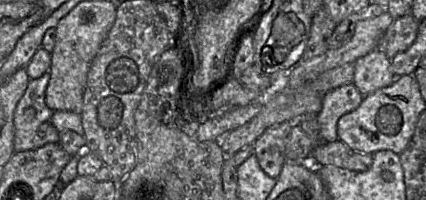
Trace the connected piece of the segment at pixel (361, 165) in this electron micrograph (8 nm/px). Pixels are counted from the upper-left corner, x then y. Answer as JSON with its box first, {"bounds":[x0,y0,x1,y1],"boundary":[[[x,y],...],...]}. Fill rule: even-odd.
{"bounds":[310,139,373,172],"boundary":[[[339,139],[314,147],[310,156],[315,164],[334,165],[356,172],[368,171],[373,162],[372,154],[357,152]]]}

